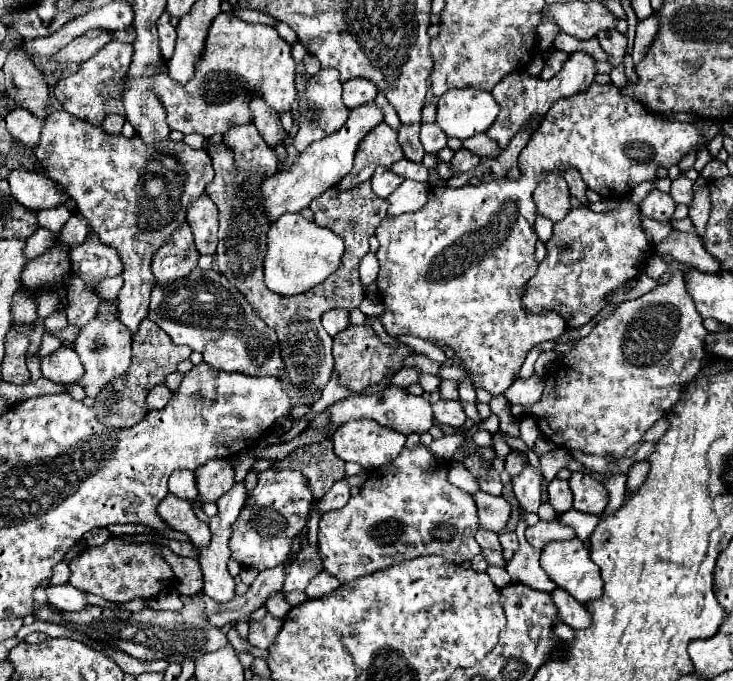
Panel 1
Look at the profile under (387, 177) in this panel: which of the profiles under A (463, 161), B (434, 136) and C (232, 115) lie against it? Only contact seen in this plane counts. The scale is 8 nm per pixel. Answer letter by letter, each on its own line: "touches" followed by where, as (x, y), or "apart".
A: apart
B: apart
C: apart

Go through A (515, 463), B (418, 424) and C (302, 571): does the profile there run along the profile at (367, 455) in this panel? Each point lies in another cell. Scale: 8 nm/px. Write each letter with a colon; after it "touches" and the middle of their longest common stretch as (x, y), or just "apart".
A: apart
B: touches (375, 422)
C: apart

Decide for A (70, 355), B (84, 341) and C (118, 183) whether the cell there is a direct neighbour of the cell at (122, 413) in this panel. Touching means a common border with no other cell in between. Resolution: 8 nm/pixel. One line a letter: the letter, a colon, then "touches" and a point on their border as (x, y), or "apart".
A: apart
B: touches (124, 372)
C: touches (139, 325)

